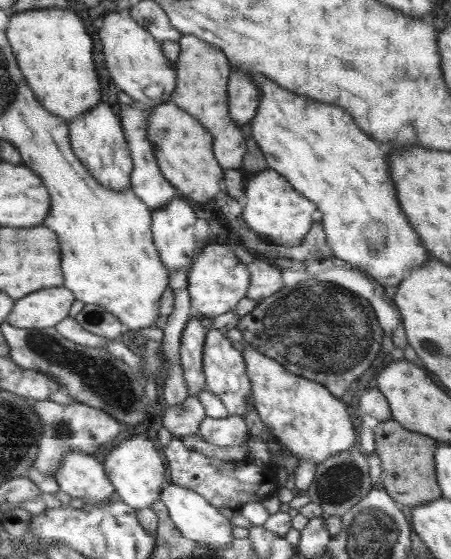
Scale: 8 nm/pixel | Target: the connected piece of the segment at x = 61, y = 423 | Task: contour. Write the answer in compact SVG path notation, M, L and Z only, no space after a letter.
M36 401L32 405L36 412L40 426L42 426L42 437L39 440L39 451L31 467L37 469L41 474L54 476L59 469L60 462L64 459L64 453L80 450L86 454L93 455L100 451L104 443L110 443L122 429L122 425L112 415L102 409L74 402L70 405L59 405L54 401Z

